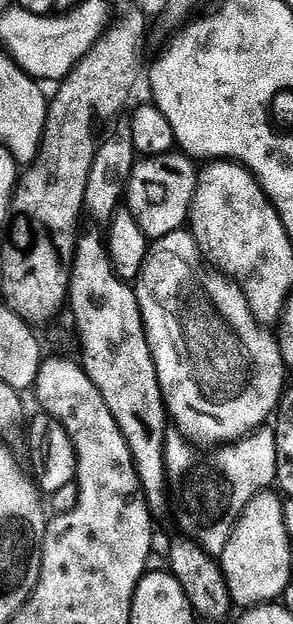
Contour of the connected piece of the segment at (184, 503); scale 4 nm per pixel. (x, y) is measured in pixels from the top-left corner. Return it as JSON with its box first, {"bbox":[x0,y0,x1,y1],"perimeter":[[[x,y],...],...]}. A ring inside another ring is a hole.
{"bbox":[164,426,277,558],"perimeter":[[[261,426],[255,432],[235,441],[212,446],[207,452],[199,443],[192,444],[187,435],[180,434],[178,460],[164,458],[167,476],[166,492],[170,504],[176,507],[180,528],[187,539],[213,558],[223,556],[226,546],[242,518],[246,506],[260,492],[267,492],[277,483],[276,432]]]}

